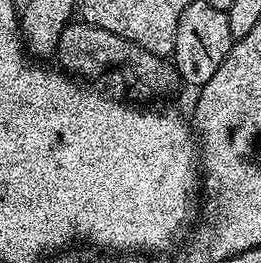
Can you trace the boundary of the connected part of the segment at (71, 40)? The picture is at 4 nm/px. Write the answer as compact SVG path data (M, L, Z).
M86 22L68 24L59 36L55 56L58 67L76 78L103 76L110 68L128 68L149 91L156 92L159 96L173 91L175 84L180 83L174 63L168 62L162 56L153 55L149 50L145 50L117 34L109 34L109 30L101 30L101 26L93 26Z

